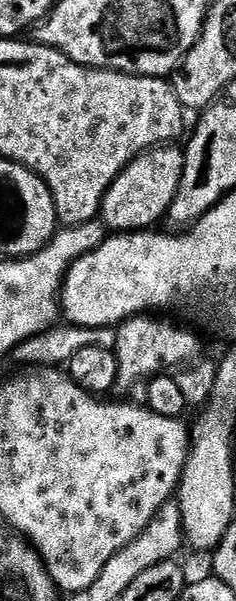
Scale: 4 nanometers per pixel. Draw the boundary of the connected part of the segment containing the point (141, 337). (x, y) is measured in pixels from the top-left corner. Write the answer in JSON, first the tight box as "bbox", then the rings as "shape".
{"bbox":[114,313,201,391],"shape":[[[145,313],[133,315],[131,319],[126,319],[119,324],[114,348],[118,361],[116,387],[119,390],[128,391],[135,383],[143,384],[161,373],[183,368],[201,358],[199,337],[176,323],[167,323],[164,319],[167,318]]]}

